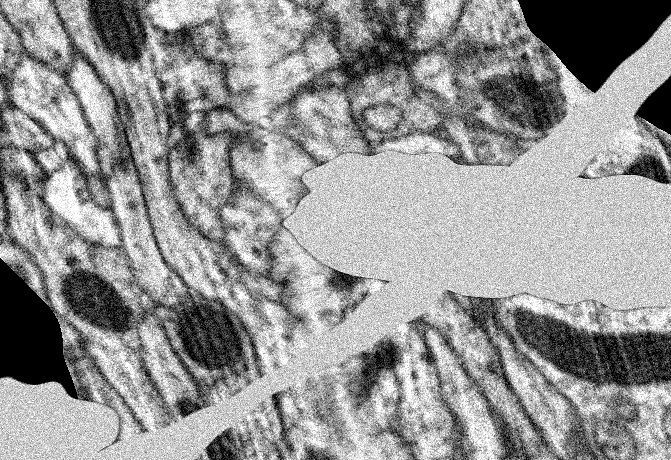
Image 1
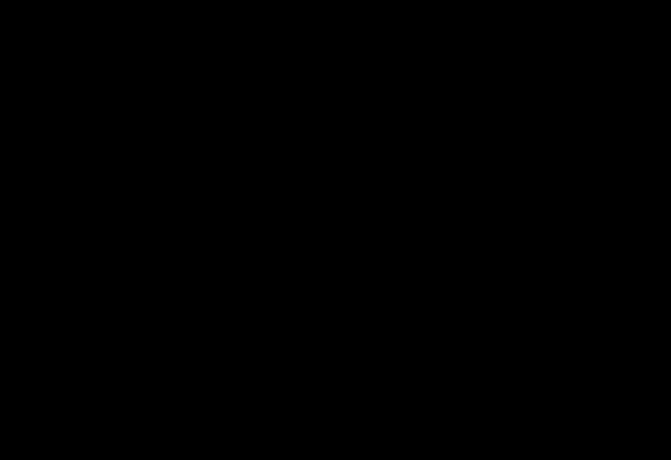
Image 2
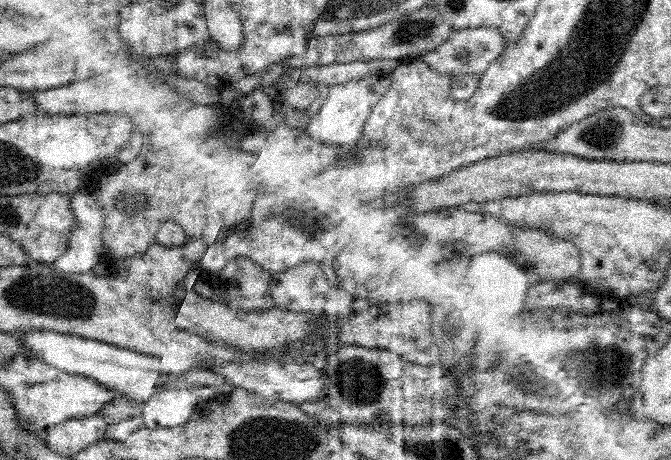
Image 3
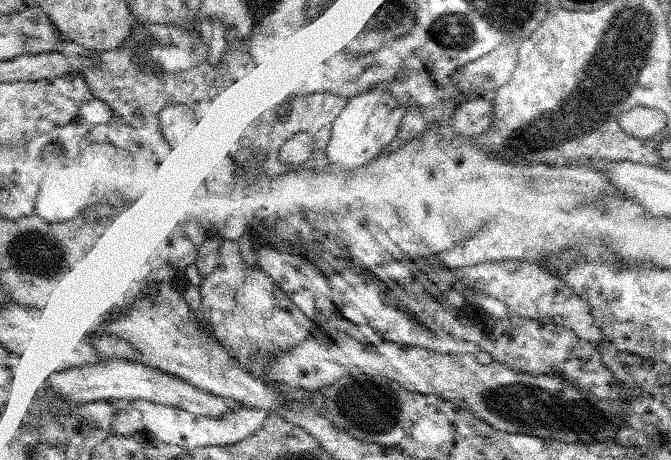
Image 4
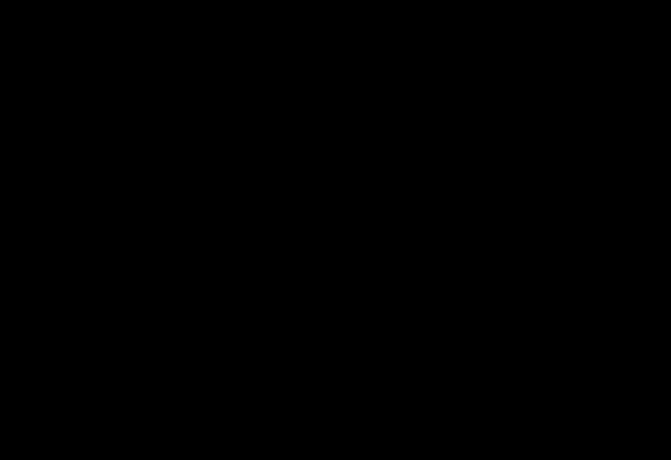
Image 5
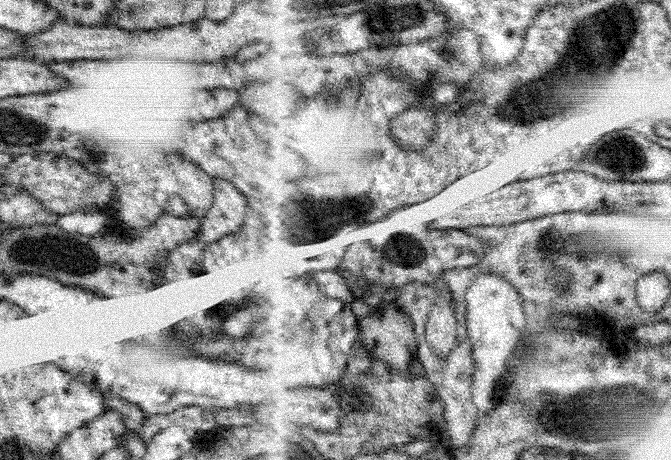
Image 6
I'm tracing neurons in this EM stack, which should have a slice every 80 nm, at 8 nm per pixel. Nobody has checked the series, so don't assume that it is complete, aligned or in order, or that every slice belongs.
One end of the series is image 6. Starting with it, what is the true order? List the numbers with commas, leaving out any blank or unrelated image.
6, 3, 1, 4

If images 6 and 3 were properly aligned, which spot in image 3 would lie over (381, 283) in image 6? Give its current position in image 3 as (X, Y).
(393, 276)

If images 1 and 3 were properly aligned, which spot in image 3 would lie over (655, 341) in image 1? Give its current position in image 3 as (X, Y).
(601, 7)

